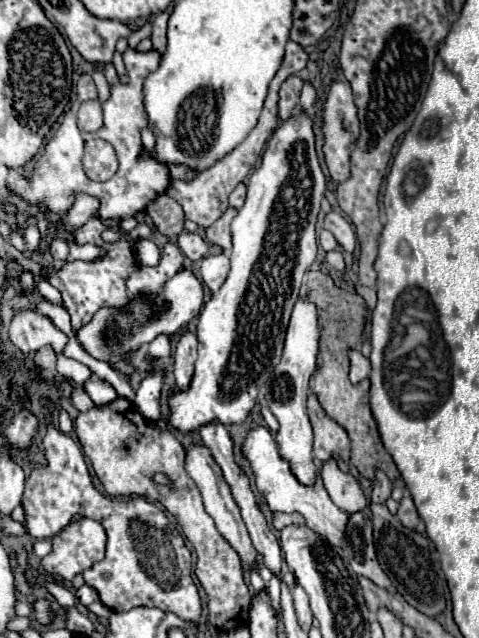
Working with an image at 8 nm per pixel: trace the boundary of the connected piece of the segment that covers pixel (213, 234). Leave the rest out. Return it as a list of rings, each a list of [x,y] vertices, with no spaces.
[[[228,208],[218,218],[218,222],[214,222],[210,228],[206,228],[206,240],[210,244],[218,244],[224,252],[230,250],[230,222],[236,216],[236,212],[238,212],[236,208]]]

